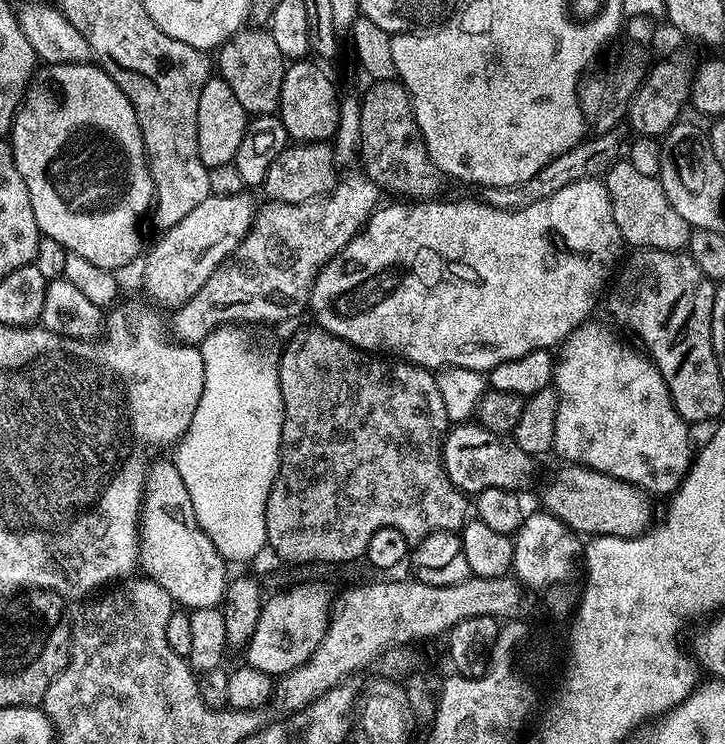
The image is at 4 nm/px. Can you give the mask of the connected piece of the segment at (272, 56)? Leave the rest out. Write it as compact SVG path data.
M245 26L220 45L218 55L219 79L234 90L234 98L242 102L245 112L252 116L271 116L279 109L286 61L282 50L274 43L271 31L260 26Z

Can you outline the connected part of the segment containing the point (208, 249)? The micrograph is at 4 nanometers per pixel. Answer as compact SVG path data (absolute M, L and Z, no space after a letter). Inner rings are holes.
M248 194L239 196L213 196L206 202L198 202L178 226L170 226L159 233L160 241L143 257L144 292L160 308L175 310L190 302L206 278L242 242L242 238L252 225L254 203Z

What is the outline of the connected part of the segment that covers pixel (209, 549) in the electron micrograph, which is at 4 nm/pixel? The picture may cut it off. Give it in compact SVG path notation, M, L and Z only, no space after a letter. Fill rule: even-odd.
M171 459L160 460L153 468L151 465L147 469L140 505L138 537L138 564L141 569L144 567L143 575L149 580L158 582L158 586L162 586L162 590L166 590L166 594L170 594L177 605L188 610L215 608L223 601L226 561L221 558L210 538L200 528L198 518L194 514L194 502L190 502L190 490L186 490L186 482L182 482L182 474L178 474Z

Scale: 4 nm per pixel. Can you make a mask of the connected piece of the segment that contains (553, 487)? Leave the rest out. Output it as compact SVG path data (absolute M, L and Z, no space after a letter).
M568 464L549 482L544 492L543 507L567 528L585 537L621 536L632 540L653 527L652 500L653 497L644 489L622 478L583 468L581 464Z

